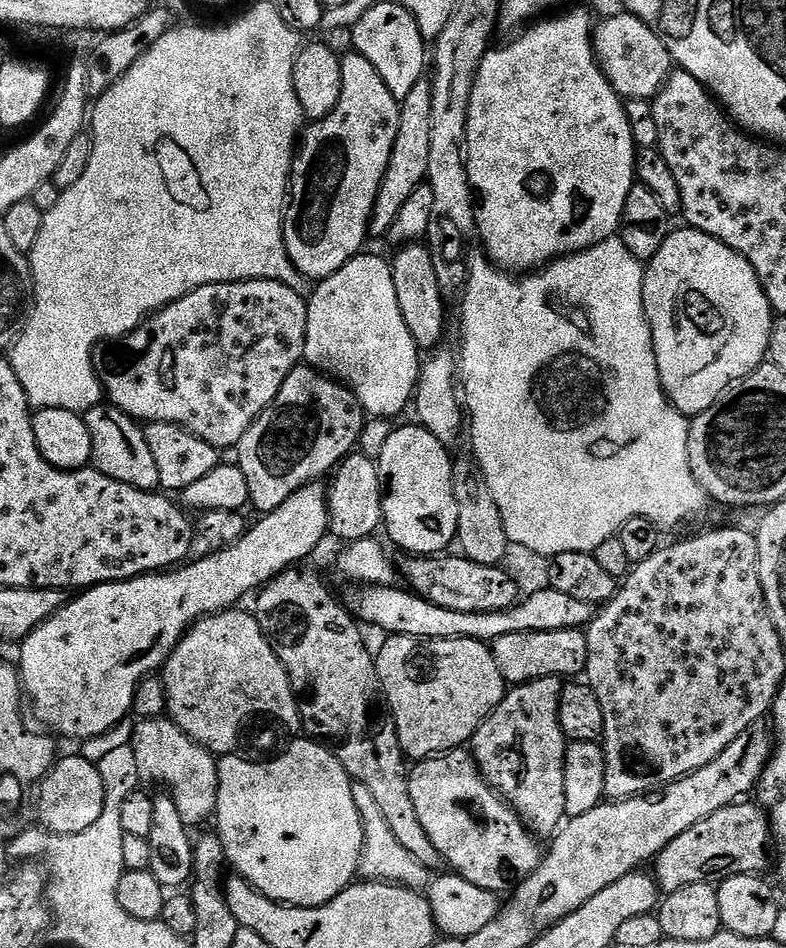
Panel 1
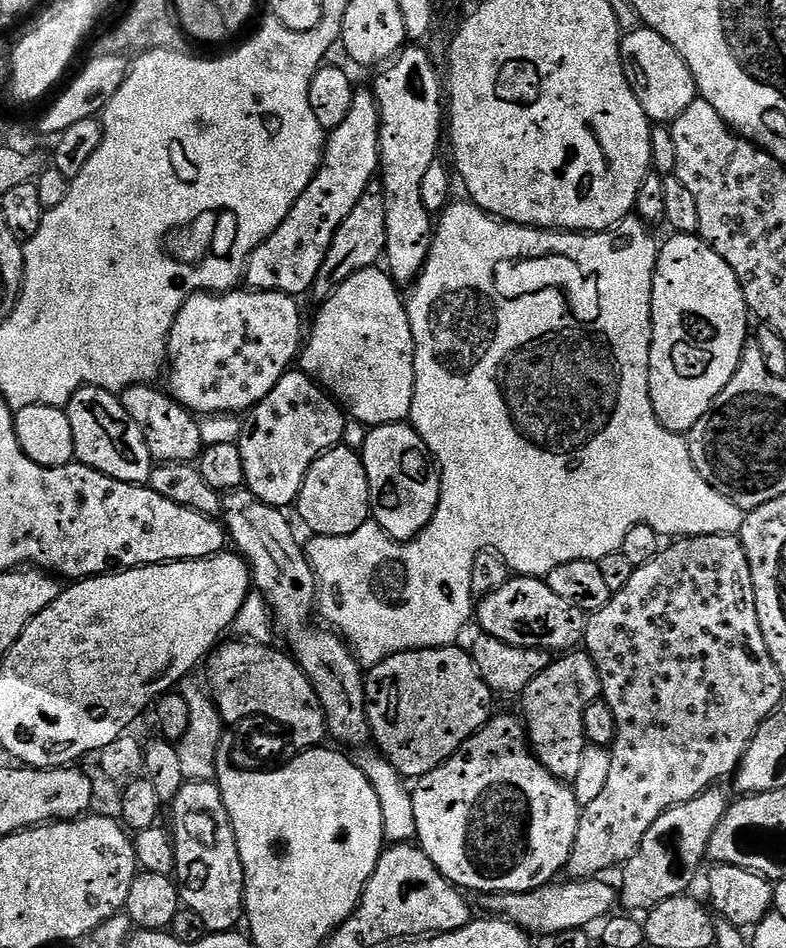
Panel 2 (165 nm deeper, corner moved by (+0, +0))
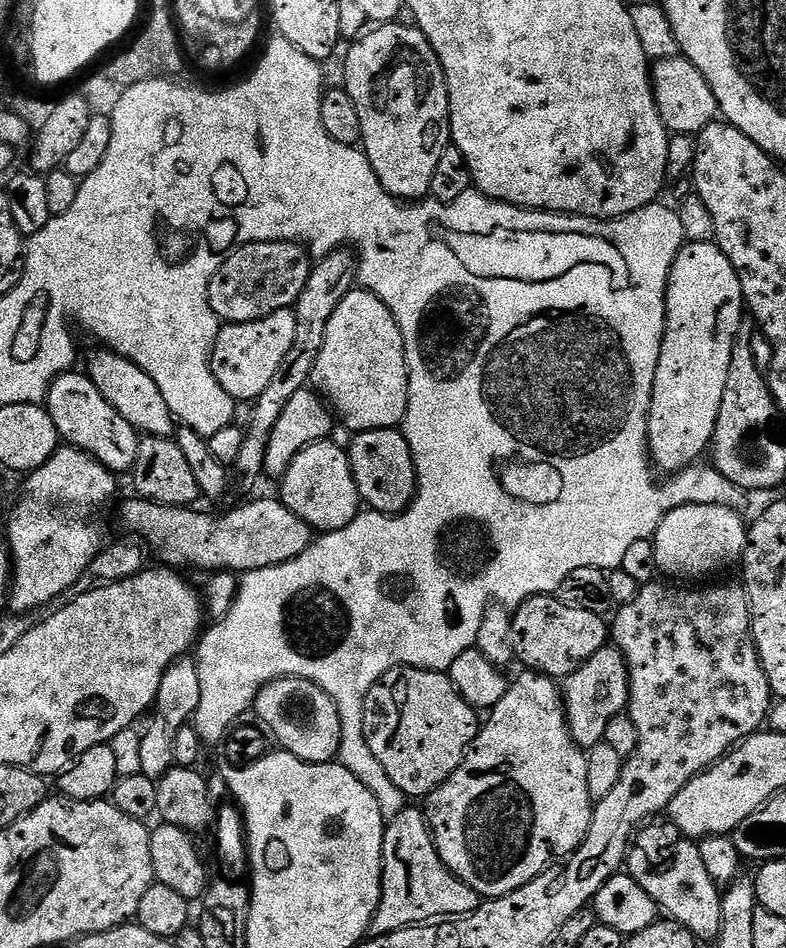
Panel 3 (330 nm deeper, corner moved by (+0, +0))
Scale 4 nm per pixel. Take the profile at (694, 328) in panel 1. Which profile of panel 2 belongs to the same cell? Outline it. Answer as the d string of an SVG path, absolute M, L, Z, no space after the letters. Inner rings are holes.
M672 234L669 240L659 245L656 254L656 269L654 270L654 278L652 279L652 345L650 346L650 402L654 406L654 414L658 418L658 422L662 422L662 426L671 432L679 432L687 434L692 431L692 427L699 422L702 417L710 410L710 406L714 402L714 398L718 398L718 394L722 394L722 390L726 390L726 382L730 382L730 378L734 378L734 374L740 365L740 359L744 353L744 346L750 339L750 328L748 332L748 320L750 321L750 313L748 303L744 297L742 286L738 282L738 278L734 274L734 270L730 270L730 266L726 266L726 262L709 246L706 241L700 239L696 234Z

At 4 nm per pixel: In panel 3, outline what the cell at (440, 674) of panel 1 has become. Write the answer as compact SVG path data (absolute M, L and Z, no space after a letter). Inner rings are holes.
M395 668L379 680L370 690L364 703L364 737L378 763L385 768L390 782L398 786L409 798L426 798L463 762L468 747L480 733L482 723L477 709L471 708L454 686L447 671L431 672L425 668Z

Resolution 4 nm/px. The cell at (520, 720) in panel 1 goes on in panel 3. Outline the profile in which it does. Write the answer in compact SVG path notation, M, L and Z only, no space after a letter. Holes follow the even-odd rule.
M605 646L598 650L598 654L591 656L582 666L578 666L578 670L574 670L574 674L562 681L564 712L568 716L570 734L579 748L587 750L604 743L610 718L625 715L629 694L626 658L615 646Z

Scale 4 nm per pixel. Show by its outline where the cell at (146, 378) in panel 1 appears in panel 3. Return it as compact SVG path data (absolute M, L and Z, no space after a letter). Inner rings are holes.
M283 308L274 314L270 314L261 320L254 322L242 322L241 324L224 324L221 327L216 345L212 351L212 372L218 378L222 390L226 390L237 402L254 402L274 382L274 373L278 366L282 366L282 358L290 354L290 346L294 346L294 326L296 325L296 313L292 308Z

